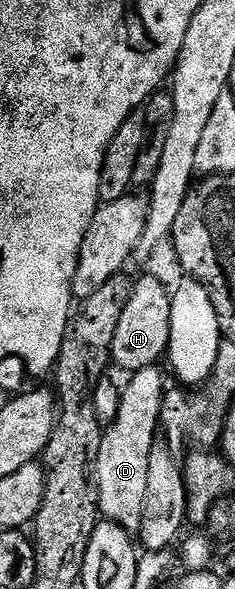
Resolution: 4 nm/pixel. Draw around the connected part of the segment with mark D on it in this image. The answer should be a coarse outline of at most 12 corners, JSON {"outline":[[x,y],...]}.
{"outline":[[155,365],[121,387],[94,473],[101,517],[142,523],[164,409]]}

